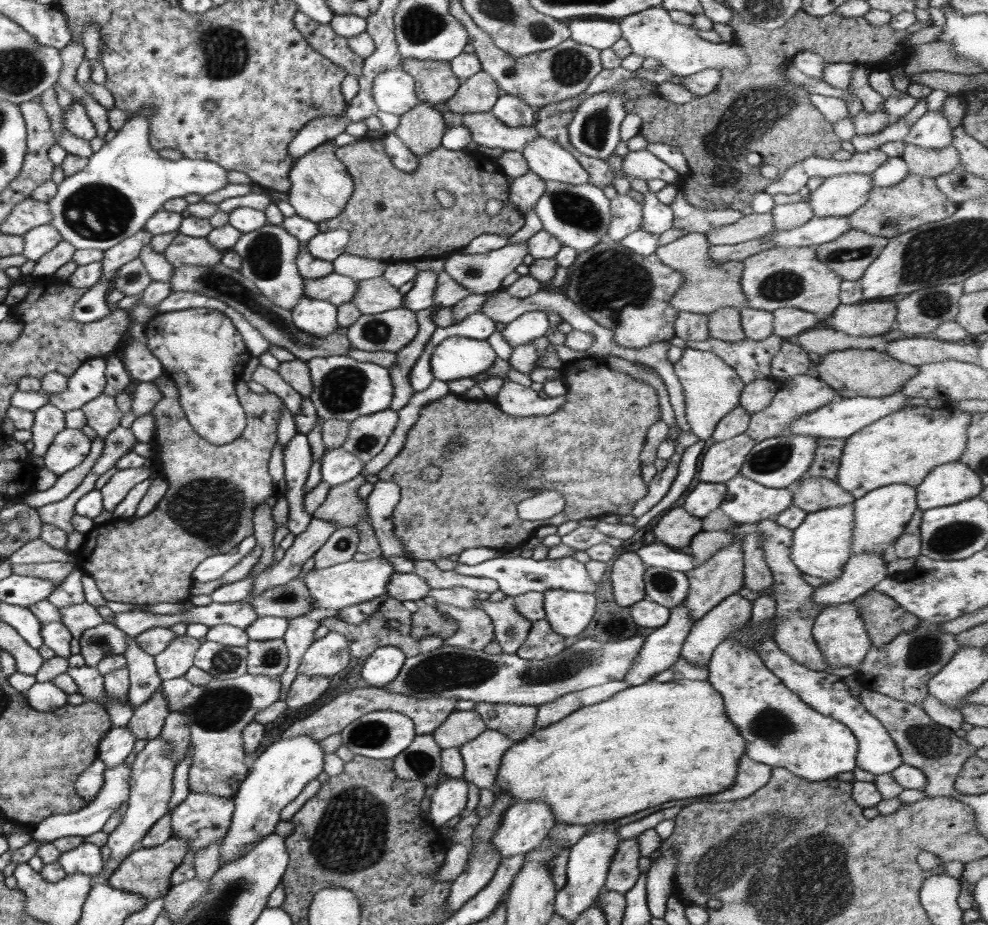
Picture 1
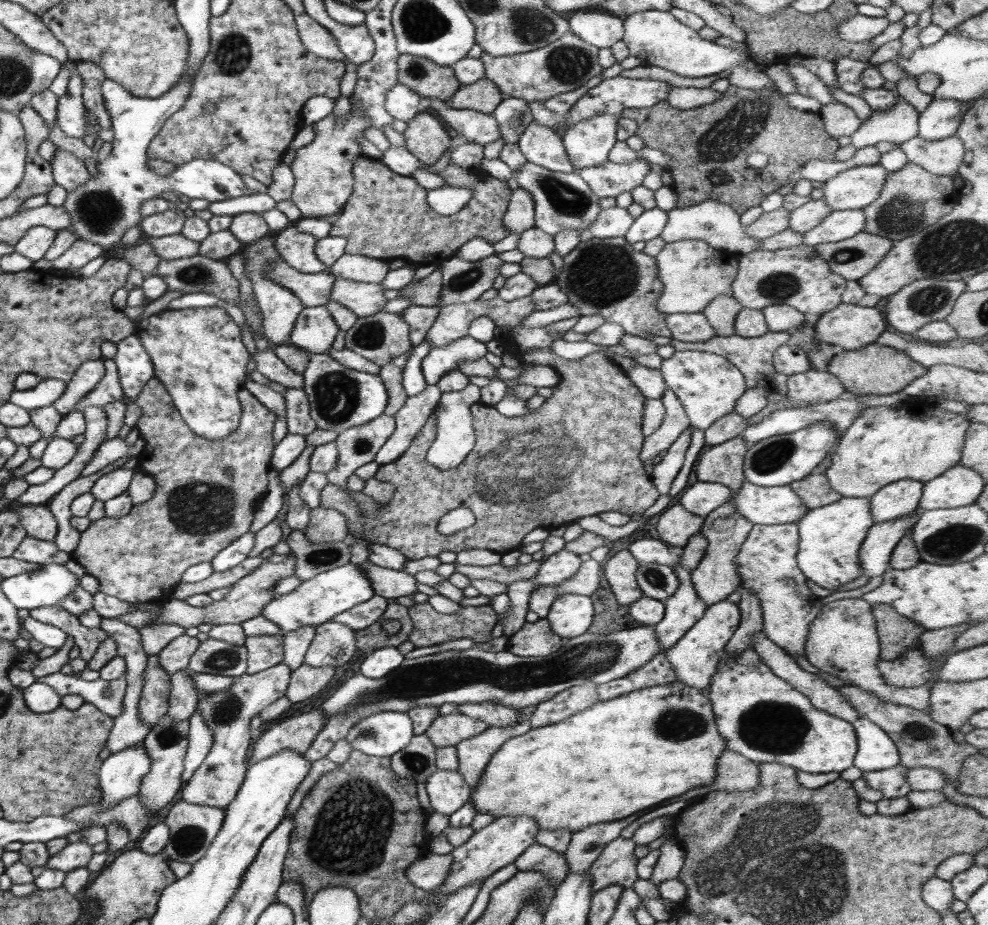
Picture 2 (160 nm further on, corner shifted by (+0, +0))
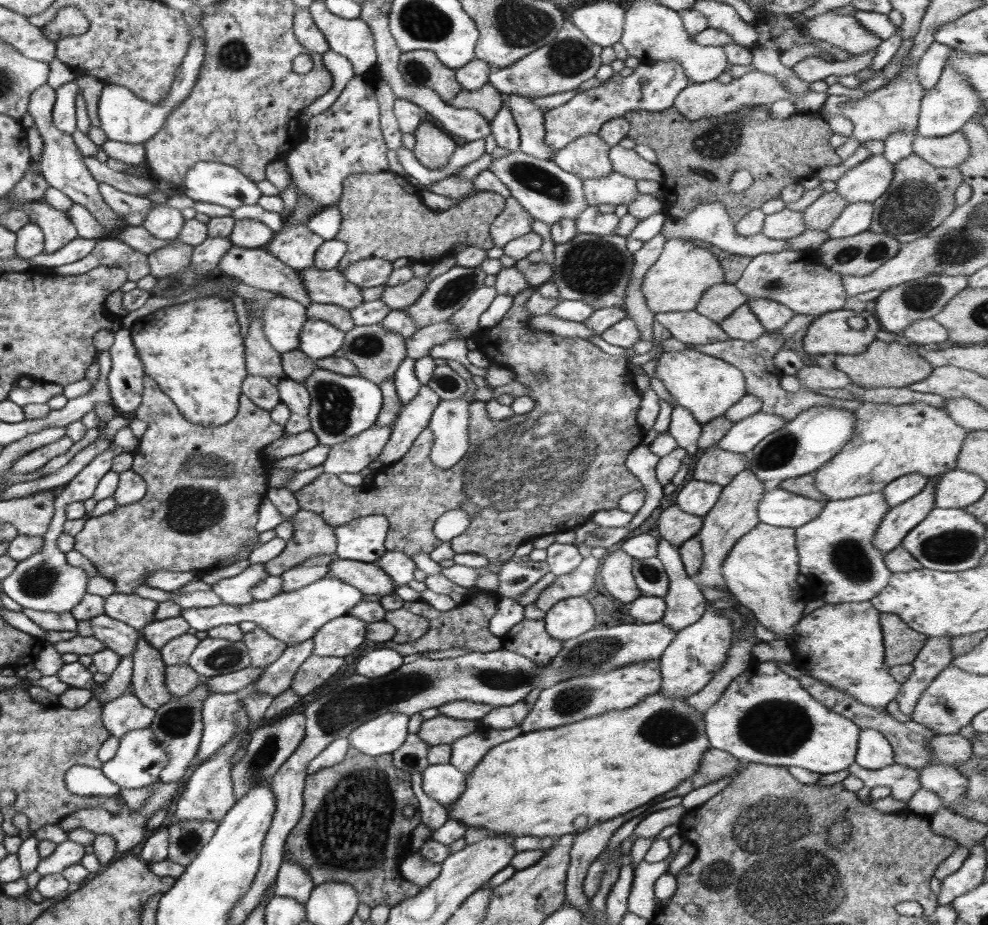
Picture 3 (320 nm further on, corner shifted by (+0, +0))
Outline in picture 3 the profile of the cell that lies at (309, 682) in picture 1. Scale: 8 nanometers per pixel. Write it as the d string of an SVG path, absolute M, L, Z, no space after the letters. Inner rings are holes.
M310 655L292 680L290 689L301 698L319 688L344 664L344 657Z

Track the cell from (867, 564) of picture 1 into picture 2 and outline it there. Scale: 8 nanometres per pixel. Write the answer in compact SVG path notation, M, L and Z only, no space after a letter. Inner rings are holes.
M921 510L881 523L873 523L859 550L863 575L882 576L889 568L894 547L917 521Z

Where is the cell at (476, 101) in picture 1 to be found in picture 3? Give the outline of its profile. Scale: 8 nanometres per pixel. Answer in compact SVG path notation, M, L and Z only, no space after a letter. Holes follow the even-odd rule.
M487 82L478 90L470 91L462 89L454 98L447 101L447 103L456 108L476 110L476 112L480 113L490 123L505 103L505 96Z

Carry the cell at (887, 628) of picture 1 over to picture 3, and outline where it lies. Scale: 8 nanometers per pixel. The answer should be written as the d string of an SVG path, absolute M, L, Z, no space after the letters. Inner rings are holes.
M896 614L879 615L885 650L884 663L889 668L911 664L926 643L926 636L919 634L902 622Z

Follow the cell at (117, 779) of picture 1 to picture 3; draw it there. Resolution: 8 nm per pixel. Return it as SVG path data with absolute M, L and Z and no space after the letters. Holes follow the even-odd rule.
M150 727L133 730L119 740L119 748L112 760L104 762L100 769L114 784L124 788L142 788L156 782L160 773L168 764L169 758L166 752L156 742L156 736Z

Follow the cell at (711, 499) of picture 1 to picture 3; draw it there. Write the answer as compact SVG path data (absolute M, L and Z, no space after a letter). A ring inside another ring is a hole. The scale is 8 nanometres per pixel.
M692 479L676 496L675 504L688 514L703 517L716 504L723 486Z

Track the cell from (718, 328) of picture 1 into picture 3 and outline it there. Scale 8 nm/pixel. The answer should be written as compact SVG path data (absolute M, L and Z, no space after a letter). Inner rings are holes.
M715 284L704 291L695 306L695 311L719 324L746 303L747 299L735 284Z

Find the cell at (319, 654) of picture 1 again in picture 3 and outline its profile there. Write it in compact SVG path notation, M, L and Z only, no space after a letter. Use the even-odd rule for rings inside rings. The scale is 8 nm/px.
M343 615L326 622L312 637L312 655L345 657L352 654L363 642L367 642L367 624L354 616Z

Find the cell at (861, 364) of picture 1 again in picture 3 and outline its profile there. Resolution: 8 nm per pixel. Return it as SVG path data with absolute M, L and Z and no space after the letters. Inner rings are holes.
M875 340L860 354L835 355L835 367L848 375L856 386L865 389L880 387L909 387L913 382L920 382L933 371L933 366L919 354L918 347L908 342L882 342Z

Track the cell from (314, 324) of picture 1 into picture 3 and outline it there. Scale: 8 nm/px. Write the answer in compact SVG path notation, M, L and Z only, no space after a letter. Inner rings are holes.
M307 318L299 334L299 349L312 359L332 356L341 348L346 335L329 322Z

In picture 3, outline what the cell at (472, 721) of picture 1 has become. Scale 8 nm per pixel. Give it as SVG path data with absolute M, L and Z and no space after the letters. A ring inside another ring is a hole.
M442 714L423 720L418 737L430 747L440 744L452 745L480 727L480 720L462 720Z

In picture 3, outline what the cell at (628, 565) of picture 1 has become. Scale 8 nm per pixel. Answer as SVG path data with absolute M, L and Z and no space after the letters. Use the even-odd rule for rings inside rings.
M618 549L602 558L598 574L602 577L604 586L611 594L622 603L635 602L642 594L638 590L632 565L635 558L626 554L622 549Z

